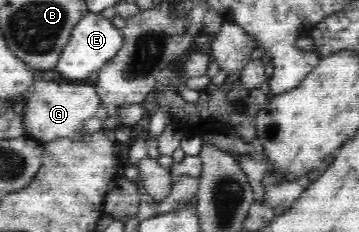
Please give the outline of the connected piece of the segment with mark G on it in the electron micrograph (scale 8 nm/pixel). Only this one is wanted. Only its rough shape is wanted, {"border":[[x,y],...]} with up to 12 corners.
{"border":[[40,81],[25,136],[76,137],[100,106],[92,85]]}

